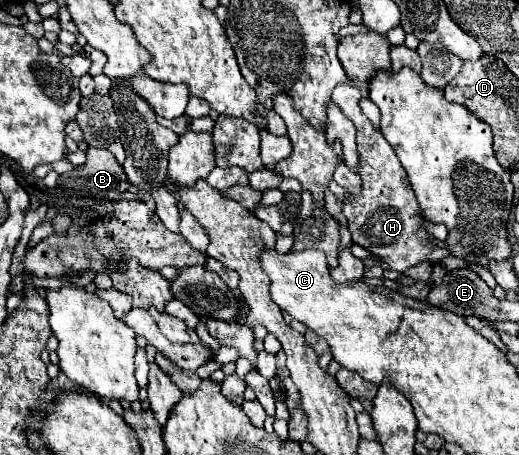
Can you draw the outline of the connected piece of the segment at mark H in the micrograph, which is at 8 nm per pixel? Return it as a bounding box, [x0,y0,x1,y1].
[333,83,435,273]

